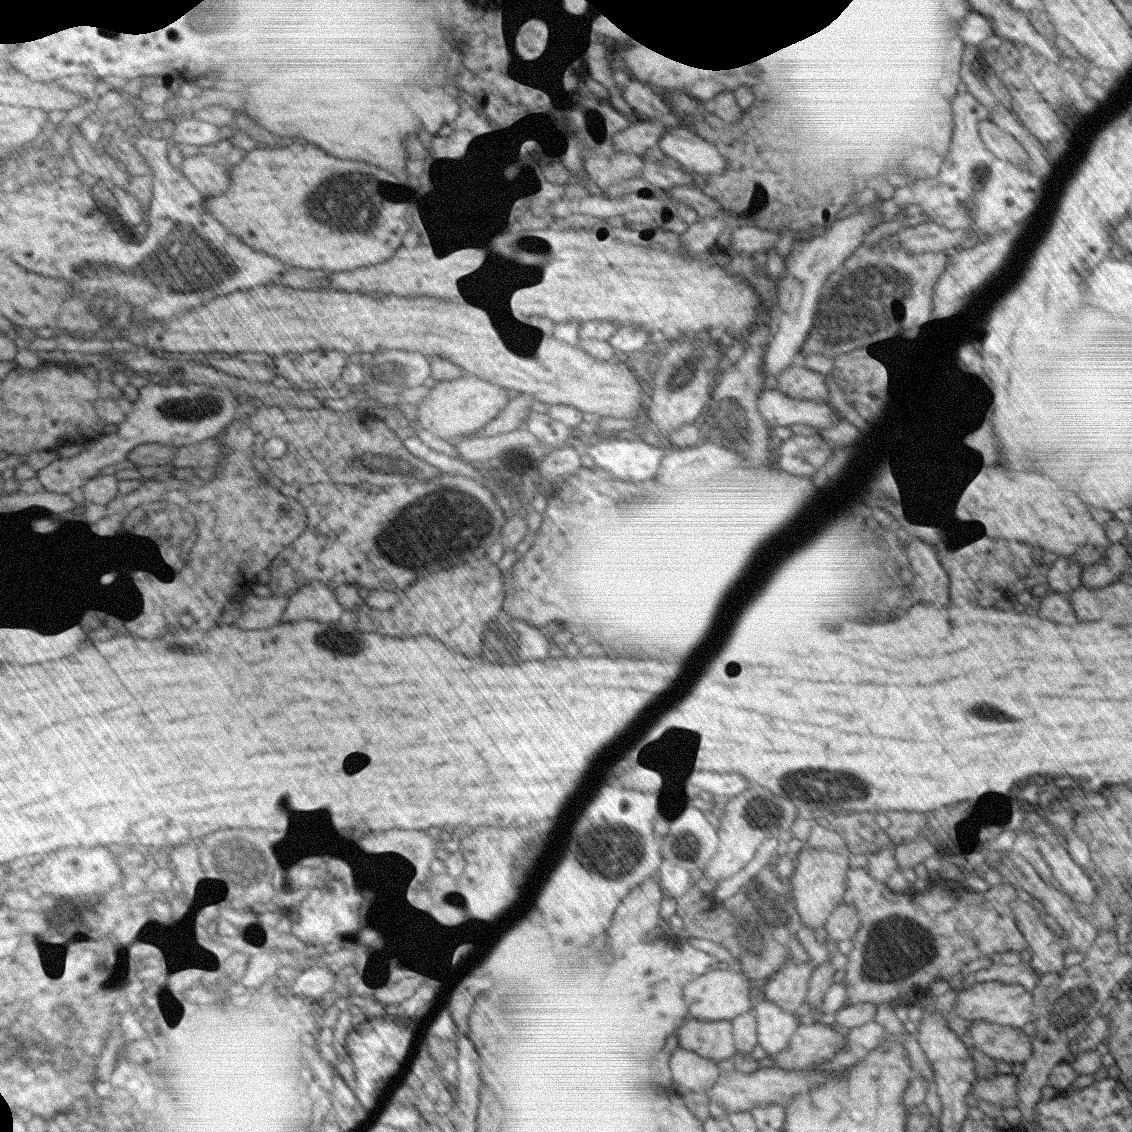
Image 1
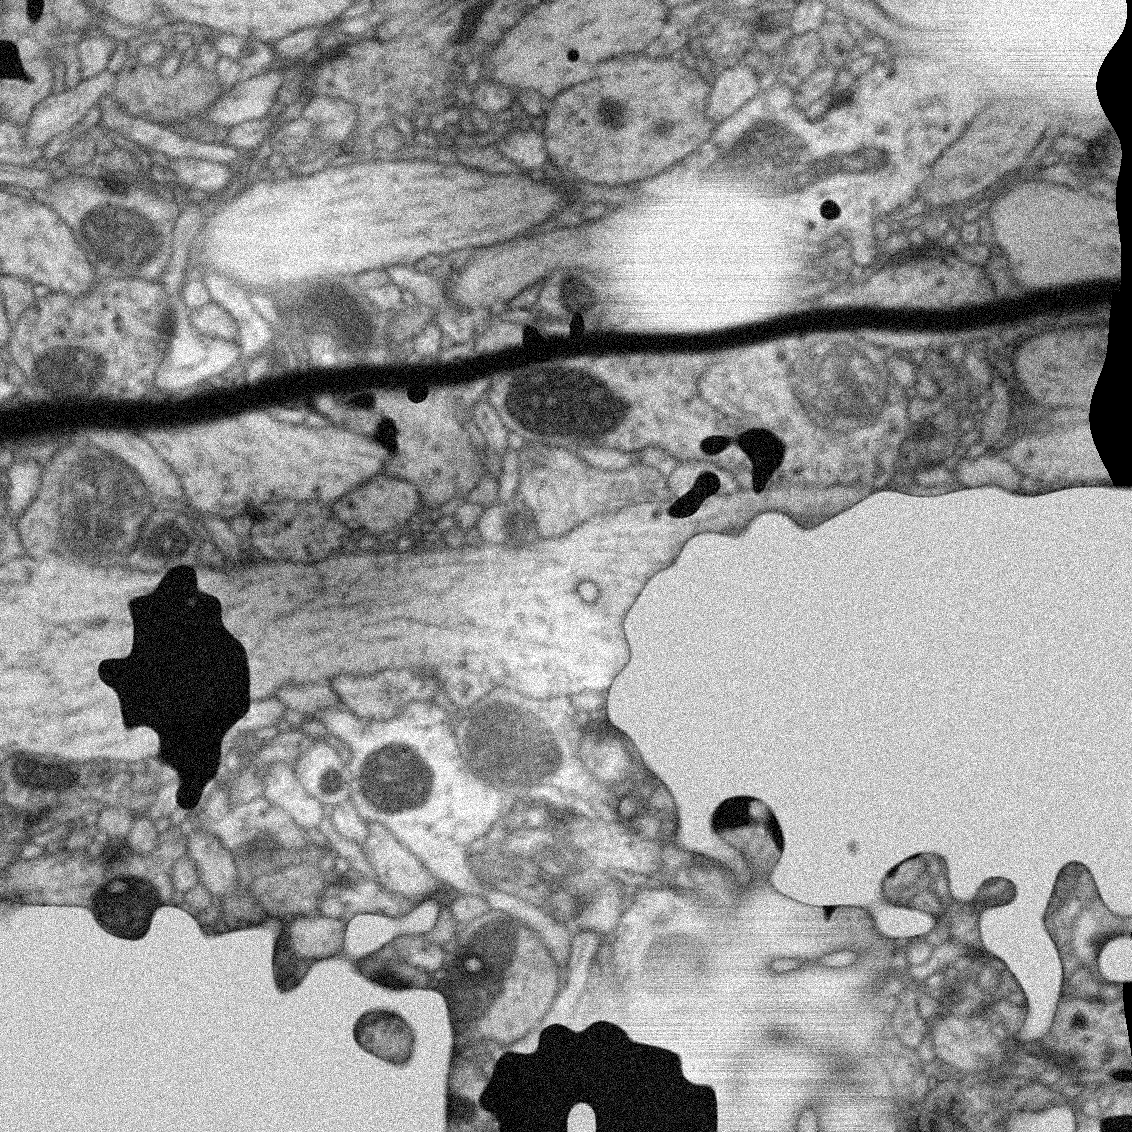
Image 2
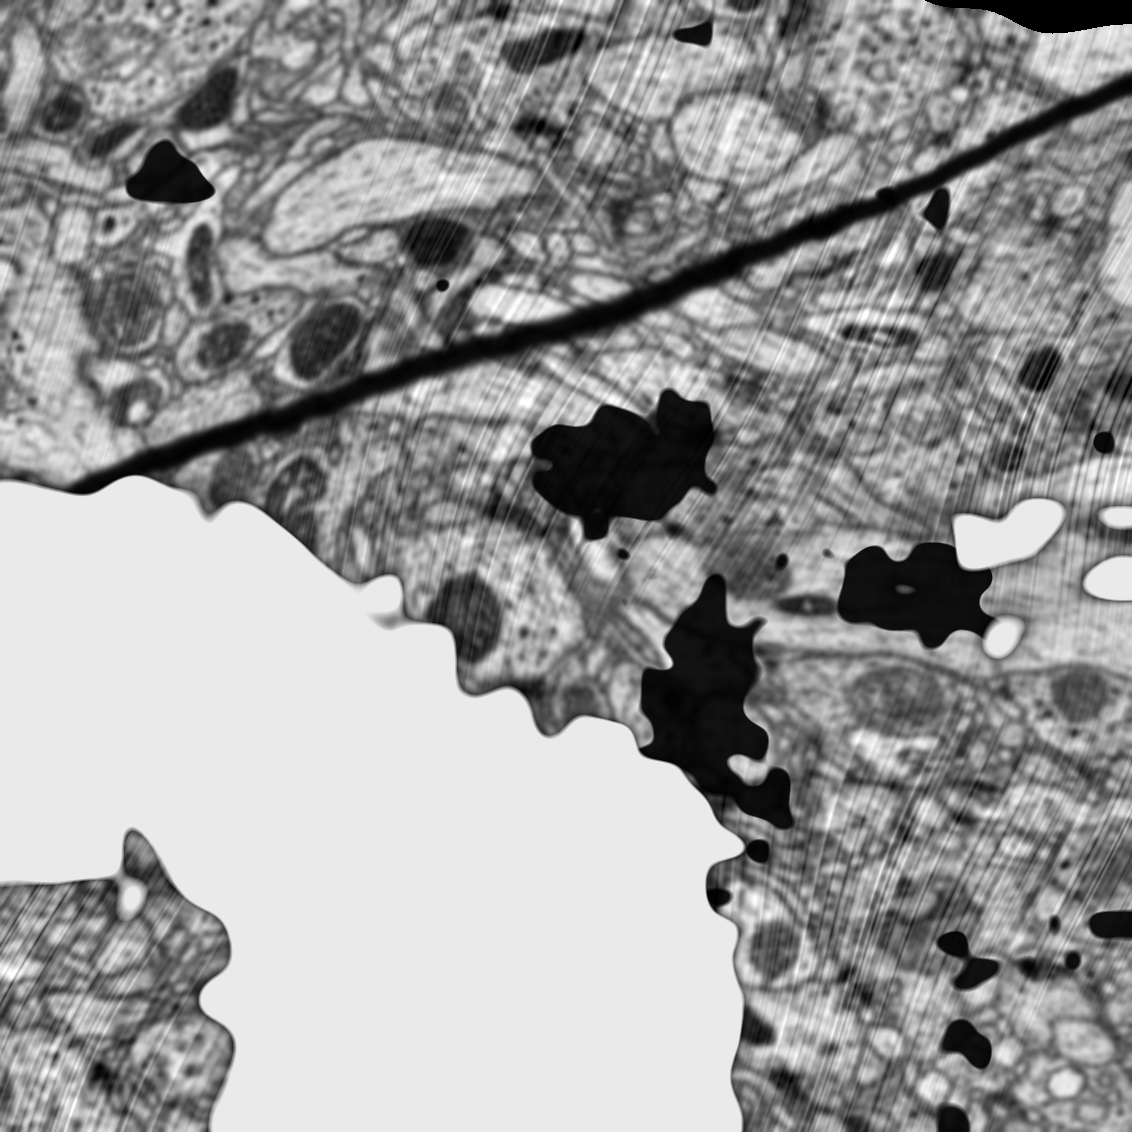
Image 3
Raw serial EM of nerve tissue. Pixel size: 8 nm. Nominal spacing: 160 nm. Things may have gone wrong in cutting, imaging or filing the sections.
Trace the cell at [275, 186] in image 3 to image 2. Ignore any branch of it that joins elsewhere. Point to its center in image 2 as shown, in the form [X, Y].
[200, 175]

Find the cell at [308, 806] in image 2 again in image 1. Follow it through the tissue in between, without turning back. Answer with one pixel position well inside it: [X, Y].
[756, 815]

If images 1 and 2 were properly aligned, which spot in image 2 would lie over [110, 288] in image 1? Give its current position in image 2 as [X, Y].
[852, 181]

